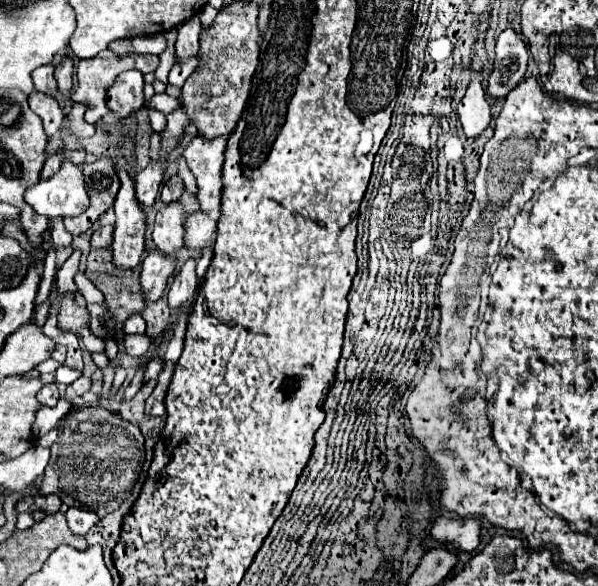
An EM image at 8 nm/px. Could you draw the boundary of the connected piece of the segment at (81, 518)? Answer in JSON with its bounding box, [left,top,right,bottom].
[65,508,99,536]

